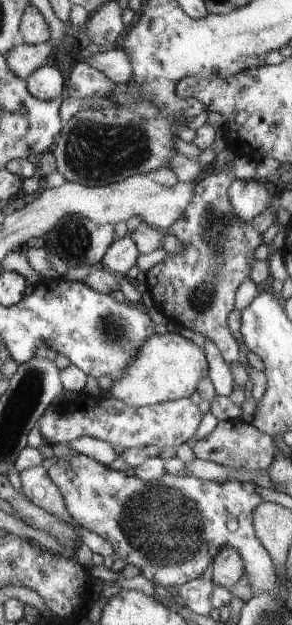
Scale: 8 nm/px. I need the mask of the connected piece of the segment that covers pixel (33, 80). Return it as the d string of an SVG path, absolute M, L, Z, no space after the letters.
M41 66L27 77L30 92L44 102L56 100L63 93L63 75L57 67Z

